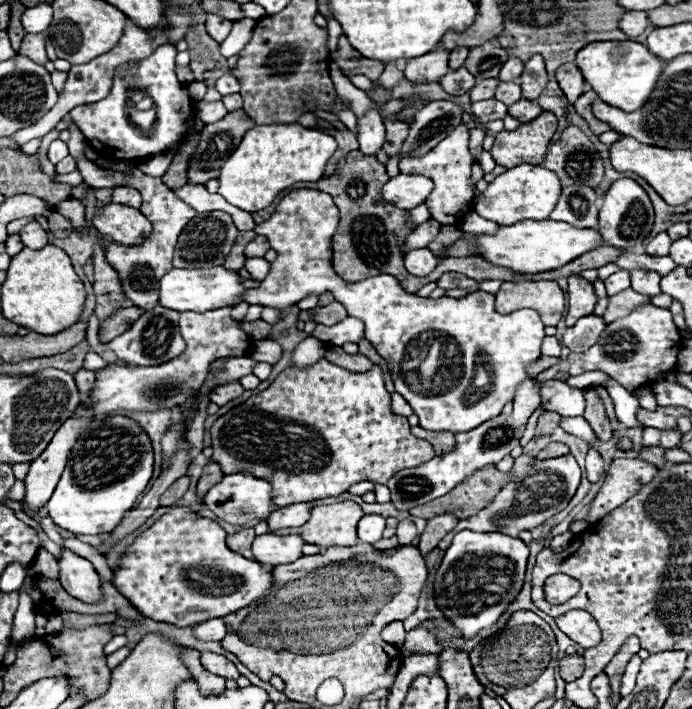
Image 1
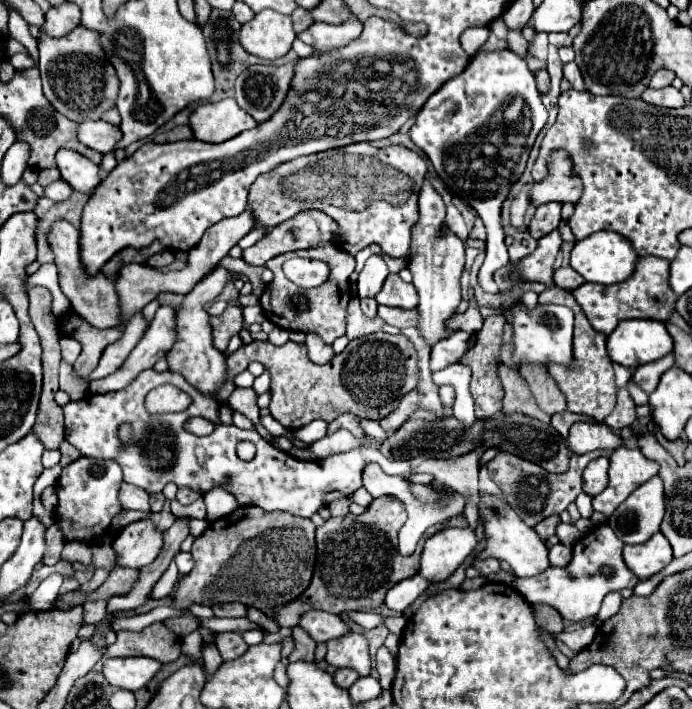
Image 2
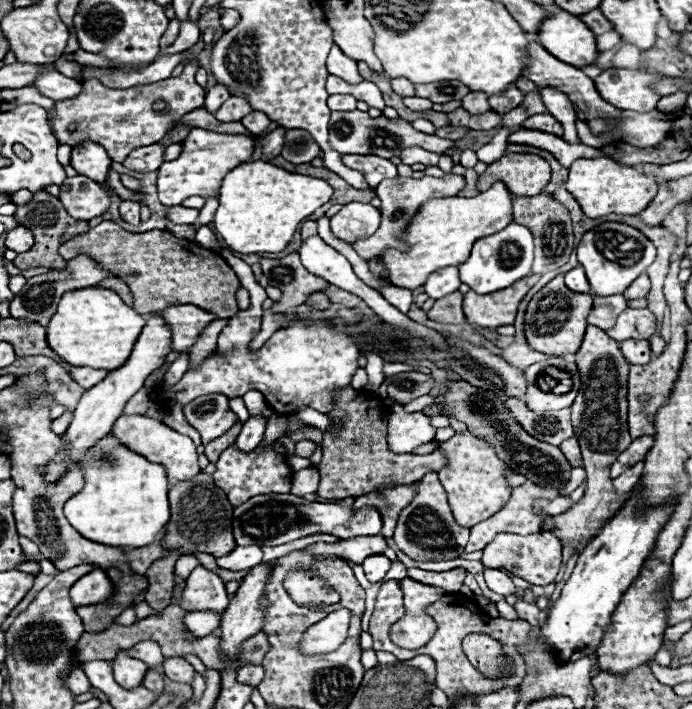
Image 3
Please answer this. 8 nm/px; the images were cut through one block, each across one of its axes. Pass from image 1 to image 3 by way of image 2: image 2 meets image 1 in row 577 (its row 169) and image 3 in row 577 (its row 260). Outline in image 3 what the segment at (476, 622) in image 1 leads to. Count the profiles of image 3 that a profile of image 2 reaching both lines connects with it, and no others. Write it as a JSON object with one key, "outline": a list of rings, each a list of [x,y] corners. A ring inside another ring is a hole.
{"outline":[[[484,568],[484,578],[486,578],[486,584],[490,590],[494,590],[496,594],[502,594],[502,596],[510,596],[516,592],[516,586],[514,582],[500,570],[492,570],[492,568]]]}

